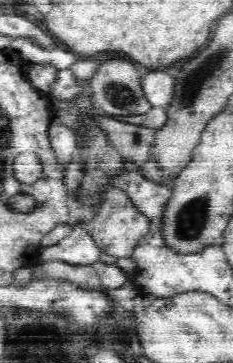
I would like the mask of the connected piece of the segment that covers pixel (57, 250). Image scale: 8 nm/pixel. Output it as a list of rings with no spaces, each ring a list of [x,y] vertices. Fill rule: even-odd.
[[[77,227],[61,241],[52,246],[41,246],[39,261],[64,261],[71,265],[92,265],[101,257],[102,249],[97,247],[85,231]]]

